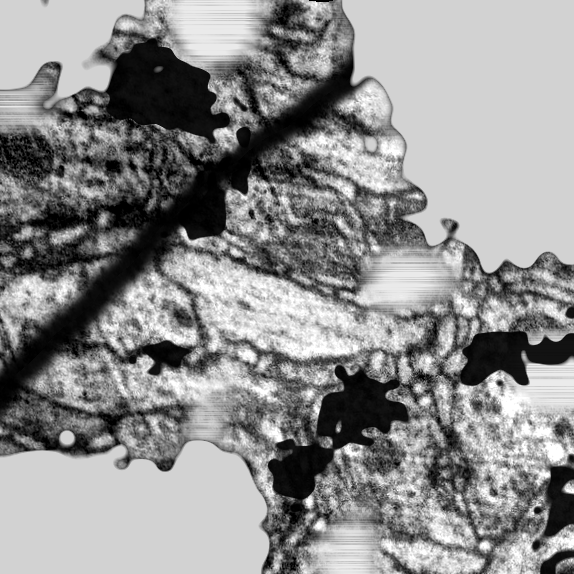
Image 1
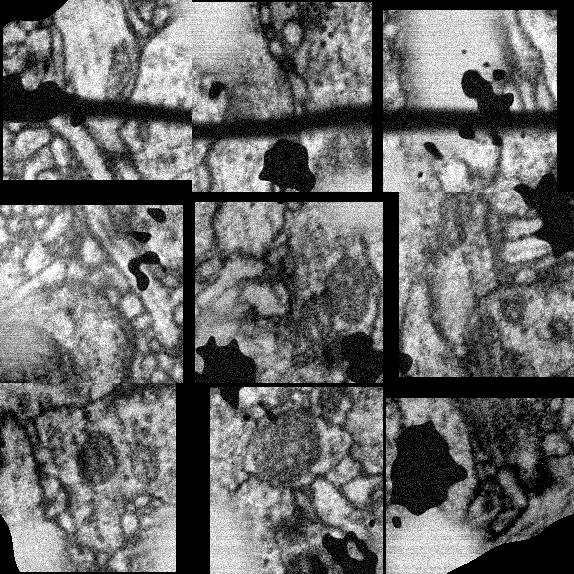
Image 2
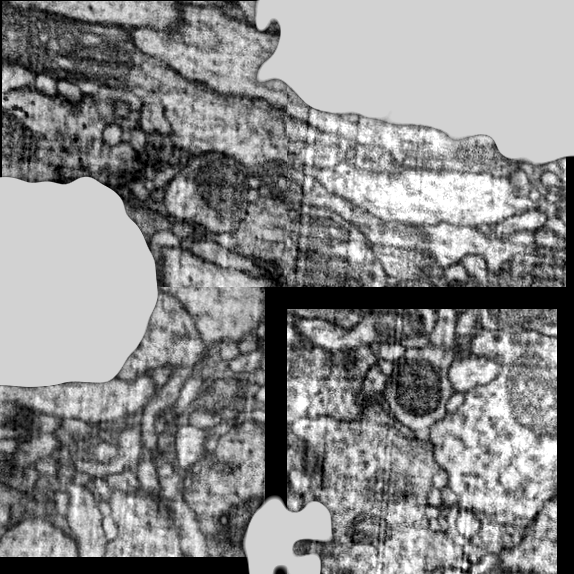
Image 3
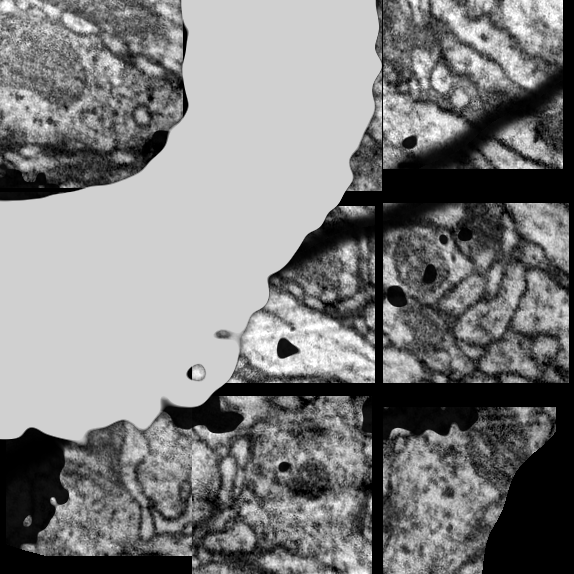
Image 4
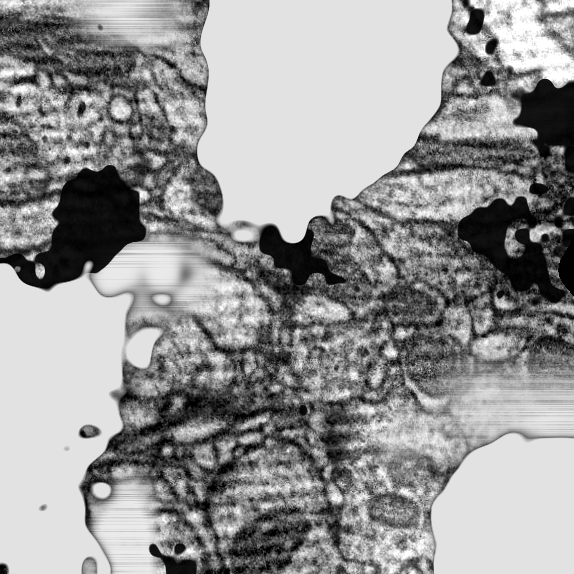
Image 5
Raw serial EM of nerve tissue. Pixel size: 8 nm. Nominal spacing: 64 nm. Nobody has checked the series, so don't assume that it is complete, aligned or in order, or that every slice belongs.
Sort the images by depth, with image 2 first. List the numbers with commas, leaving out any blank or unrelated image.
2, 5, 3, 1, 4

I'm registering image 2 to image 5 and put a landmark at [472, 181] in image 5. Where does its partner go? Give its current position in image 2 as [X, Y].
[454, 426]

